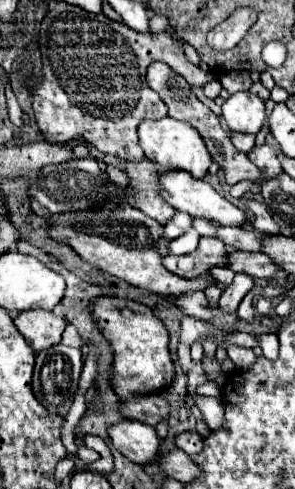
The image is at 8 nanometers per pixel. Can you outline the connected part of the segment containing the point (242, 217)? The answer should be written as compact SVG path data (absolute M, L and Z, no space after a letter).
M168 171L166 175L160 177L160 187L162 187L162 197L178 211L184 211L192 217L200 217L206 221L216 221L222 227L244 227L248 223L248 215L244 209L236 207L230 203L224 195L220 195L208 181L202 179L192 179L190 173L186 171Z

